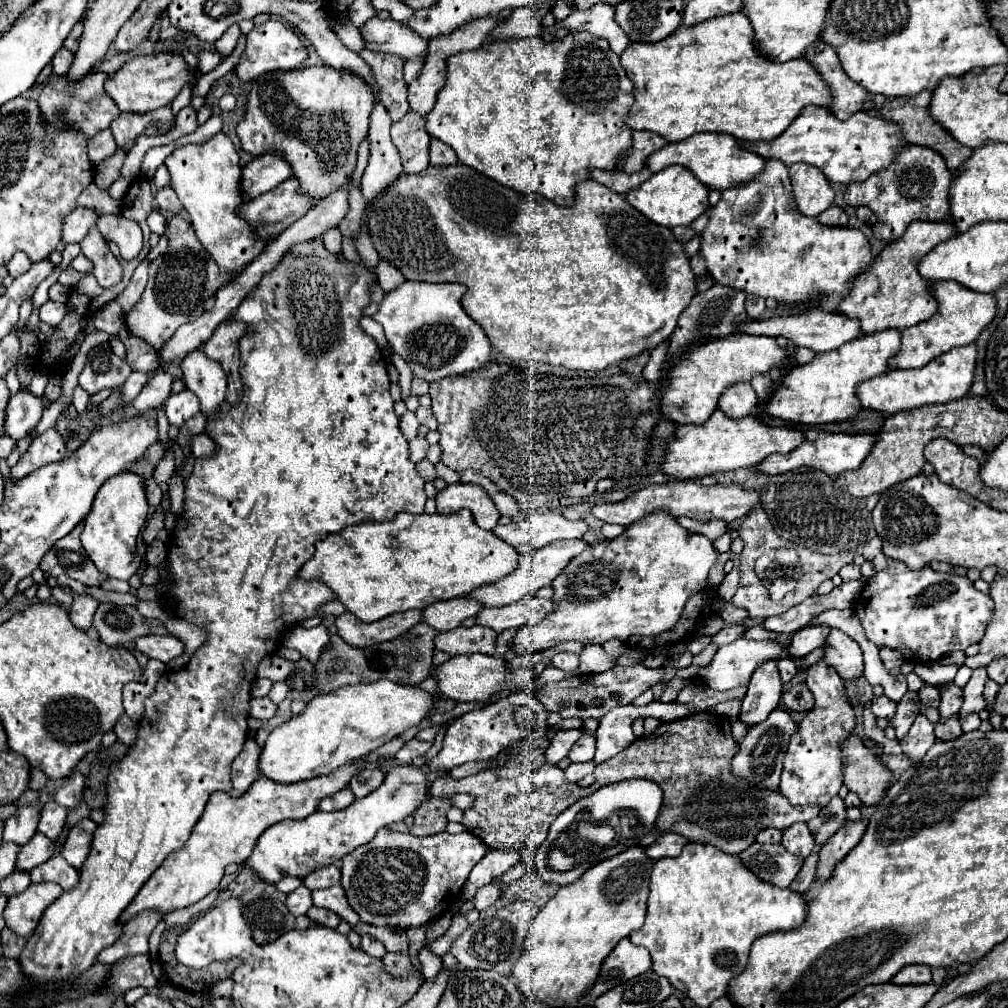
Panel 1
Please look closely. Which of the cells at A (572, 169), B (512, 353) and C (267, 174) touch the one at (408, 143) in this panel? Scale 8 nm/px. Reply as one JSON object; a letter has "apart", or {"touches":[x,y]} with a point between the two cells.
{"A":{"touches":[426,126]},"B":{"touches":[417,174]},"C":"apart"}

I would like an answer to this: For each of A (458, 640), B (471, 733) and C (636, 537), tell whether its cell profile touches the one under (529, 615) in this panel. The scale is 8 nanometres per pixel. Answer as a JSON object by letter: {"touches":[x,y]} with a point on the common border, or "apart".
{"A":{"touches":[488,627]},"B":"apart","C":{"touches":[542,618]}}

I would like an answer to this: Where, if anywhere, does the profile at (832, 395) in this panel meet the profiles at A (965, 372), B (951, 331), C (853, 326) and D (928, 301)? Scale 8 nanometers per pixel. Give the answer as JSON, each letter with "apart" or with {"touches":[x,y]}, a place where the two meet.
{"A":{"touches":[865,381]},"B":{"touches":[898,350]},"C":{"touches":[841,345]},"D":{"touches":[884,329]}}

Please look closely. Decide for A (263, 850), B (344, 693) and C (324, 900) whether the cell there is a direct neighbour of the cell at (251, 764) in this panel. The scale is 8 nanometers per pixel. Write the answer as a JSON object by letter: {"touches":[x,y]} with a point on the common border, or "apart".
{"A":"apart","B":{"touches":[258,762]},"C":"apart"}

